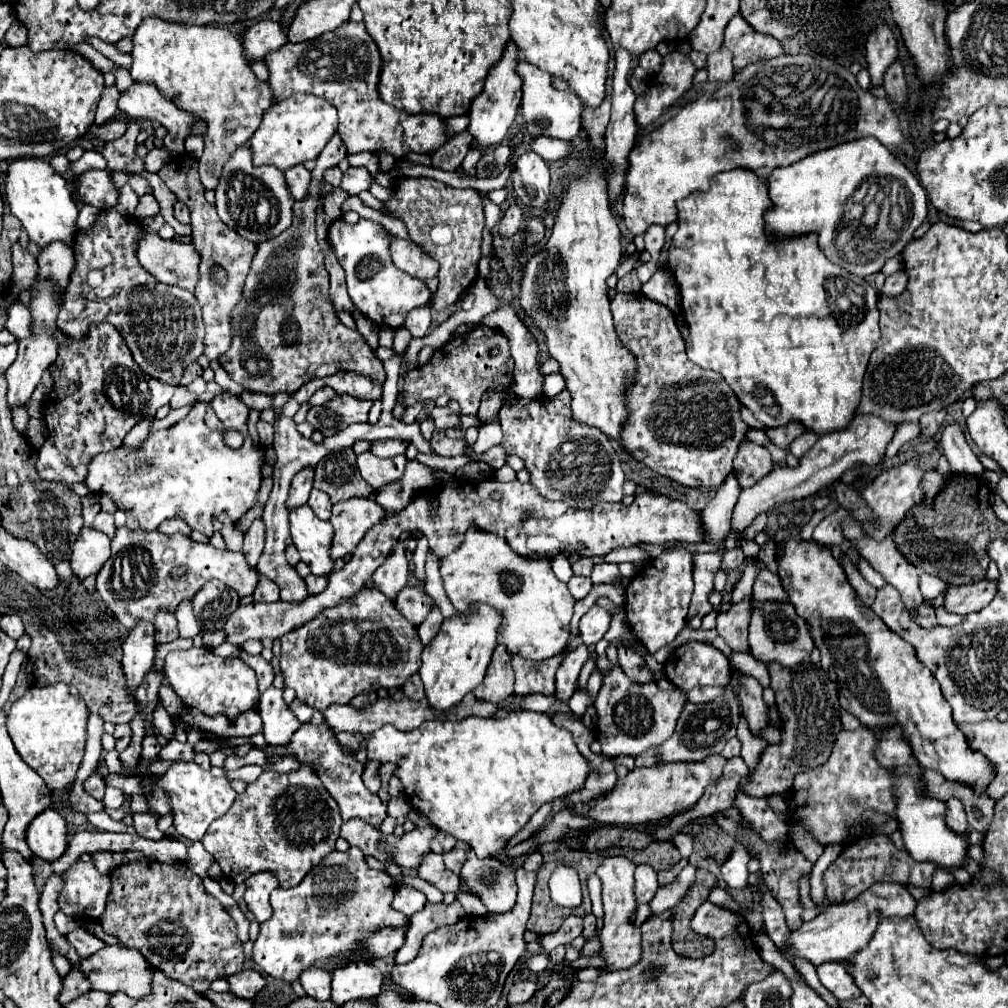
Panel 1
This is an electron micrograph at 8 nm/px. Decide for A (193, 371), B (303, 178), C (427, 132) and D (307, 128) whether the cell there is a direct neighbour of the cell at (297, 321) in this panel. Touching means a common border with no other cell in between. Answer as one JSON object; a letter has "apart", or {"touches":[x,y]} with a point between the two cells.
{"A":"apart","B":{"touches":[308,189]},"C":{"touches":[343,142]},"D":{"touches":[325,145]}}

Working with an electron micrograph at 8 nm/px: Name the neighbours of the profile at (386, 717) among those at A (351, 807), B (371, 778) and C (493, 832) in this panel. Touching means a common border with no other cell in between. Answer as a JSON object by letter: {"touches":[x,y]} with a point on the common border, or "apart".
{"A":{"touches":[329,727]},"B":"apart","C":{"touches":[399,729]}}

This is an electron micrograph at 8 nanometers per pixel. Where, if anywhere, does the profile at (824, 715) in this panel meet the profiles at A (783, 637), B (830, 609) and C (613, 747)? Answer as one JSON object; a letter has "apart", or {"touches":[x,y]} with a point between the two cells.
{"A":{"touches":[783,665]},"B":{"touches":[835,684]},"C":"apart"}

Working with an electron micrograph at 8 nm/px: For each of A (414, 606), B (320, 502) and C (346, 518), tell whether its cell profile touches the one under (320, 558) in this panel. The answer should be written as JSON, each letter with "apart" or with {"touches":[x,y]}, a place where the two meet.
{"A":"apart","B":{"touches":[315,513]},"C":{"touches":[331,540]}}

